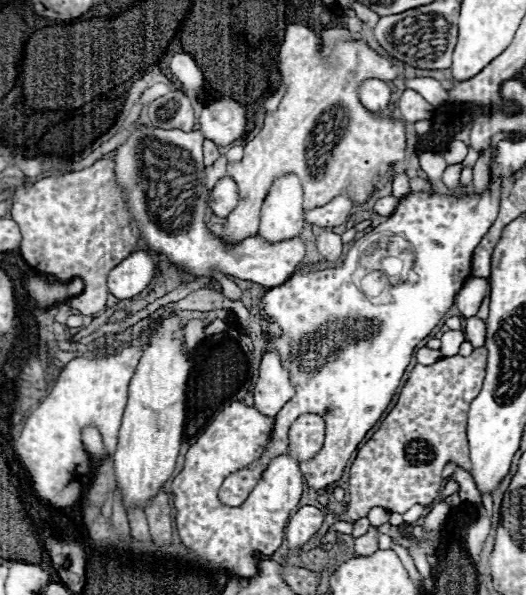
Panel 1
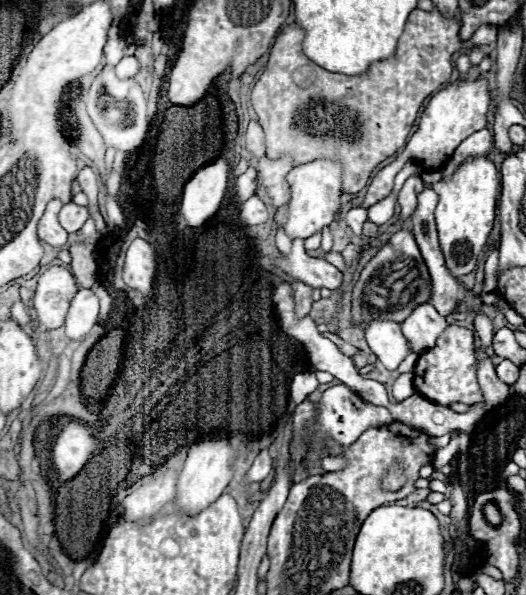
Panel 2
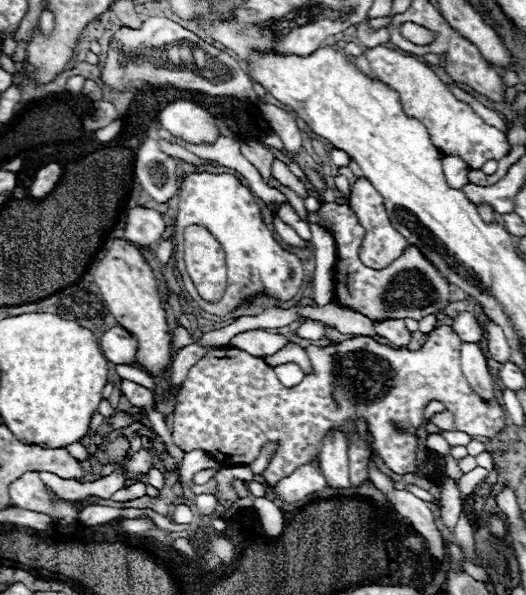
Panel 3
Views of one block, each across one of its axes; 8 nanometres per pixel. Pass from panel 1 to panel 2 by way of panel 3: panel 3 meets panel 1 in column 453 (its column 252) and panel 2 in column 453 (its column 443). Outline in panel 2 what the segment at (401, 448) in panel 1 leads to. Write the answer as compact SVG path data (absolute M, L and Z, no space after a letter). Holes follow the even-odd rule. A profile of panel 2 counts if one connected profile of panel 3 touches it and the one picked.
M448 326L442 336L436 340L436 346L422 352L416 368L414 368L414 386L416 390L442 406L450 406L454 402L474 404L480 402L482 392L476 380L476 348L474 348L474 332L462 326Z

